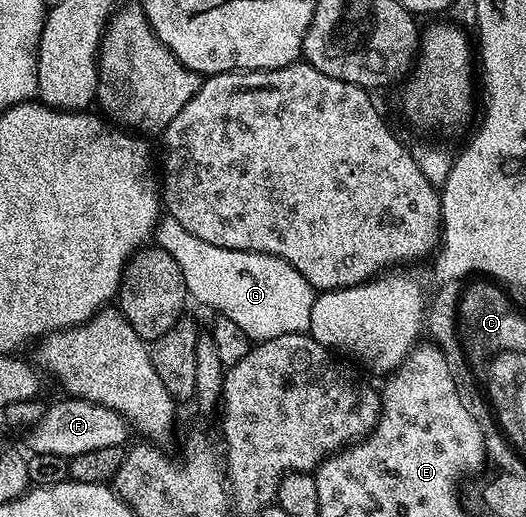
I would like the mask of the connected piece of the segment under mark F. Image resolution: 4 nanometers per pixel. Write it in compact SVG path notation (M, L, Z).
M63 398L63 401L46 409L43 419L30 429L32 453L35 456L62 456L72 458L86 454L91 450L104 449L107 446L124 447L128 443L127 435L132 435L133 429L127 419L117 410L109 406L94 404L88 400Z

